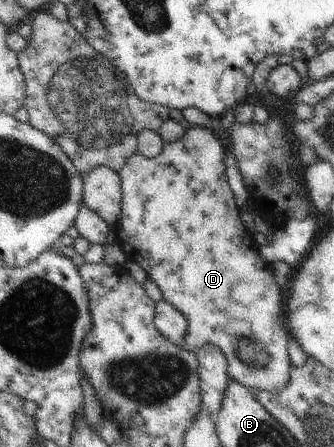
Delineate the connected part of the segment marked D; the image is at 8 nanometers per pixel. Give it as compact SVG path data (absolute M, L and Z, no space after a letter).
M187 124L185 134L175 142L164 145L163 151L155 158L144 157L140 152L132 154L124 167L119 171L121 177L123 204L121 218L116 225L117 241L127 257L136 262L146 272L150 281L154 281L162 292L163 299L172 304L188 320L186 348L189 351L197 350L206 344L214 344L220 348L228 360L227 374L231 381L236 380L247 388L257 390L277 391L283 390L291 377L291 361L287 350L289 337L285 327L286 315L282 309L282 293L280 286L274 280L272 264L264 262L258 256L259 244L253 234L240 220L240 208L235 204L235 197L225 176L225 149L212 129L206 126L192 126Z

